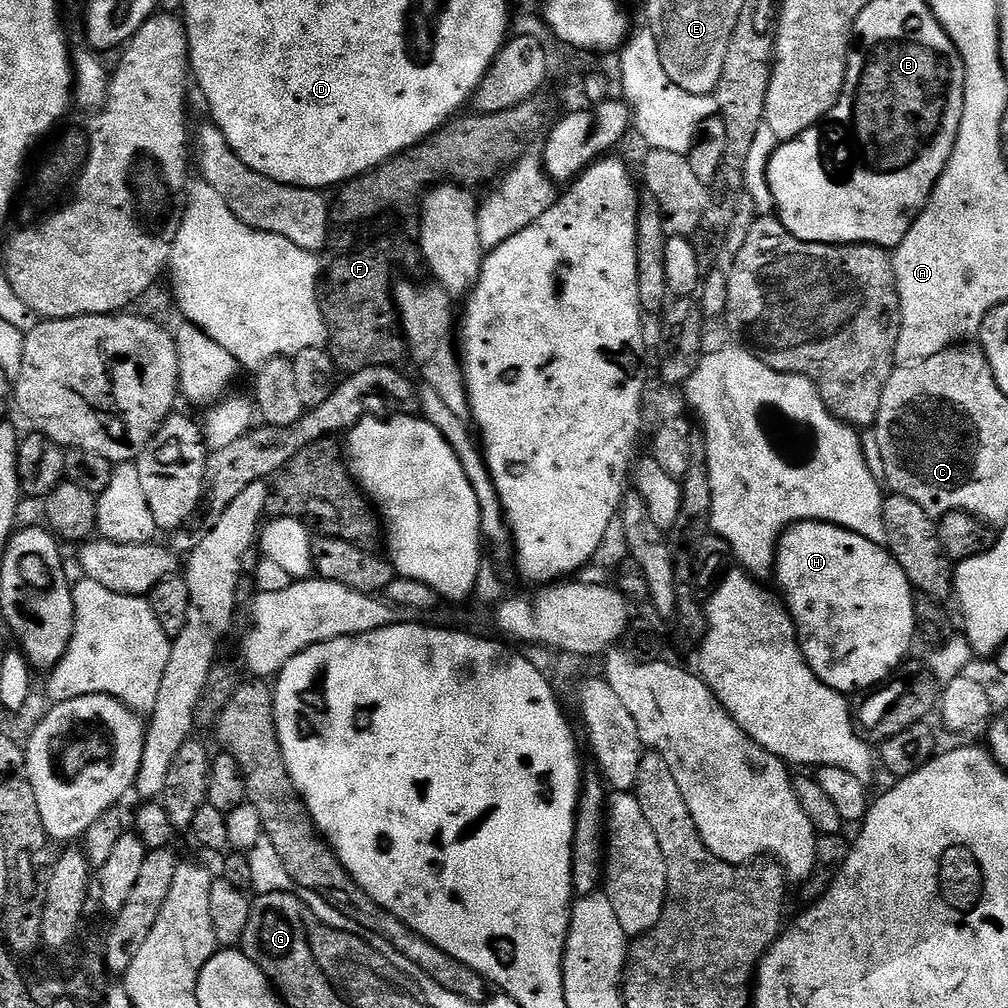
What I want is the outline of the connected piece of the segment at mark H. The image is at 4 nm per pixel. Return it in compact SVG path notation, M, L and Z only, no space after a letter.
M800 520L786 528L776 543L774 580L780 583L779 595L794 622L806 662L826 686L845 694L871 690L905 663L912 636L917 635L916 600L908 575L887 547L870 542L849 528L821 520Z

